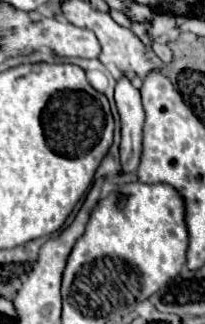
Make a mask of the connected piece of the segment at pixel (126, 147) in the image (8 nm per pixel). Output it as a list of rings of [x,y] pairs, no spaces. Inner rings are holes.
[[[120,78],[114,92],[116,108],[120,114],[122,140],[120,140],[120,174],[136,172],[142,154],[142,126],[144,110],[140,92],[130,84],[128,78]]]

